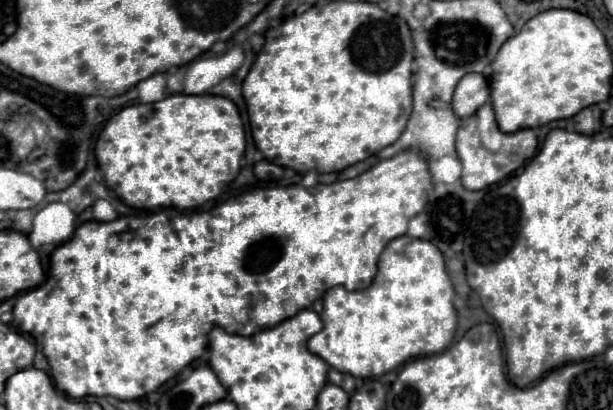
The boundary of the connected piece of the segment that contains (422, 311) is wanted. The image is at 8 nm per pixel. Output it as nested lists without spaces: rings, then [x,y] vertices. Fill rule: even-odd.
[[[400,236],[380,254],[378,274],[368,288],[348,292],[336,286],[326,292],[320,313],[324,328],[308,340],[308,350],[338,372],[356,378],[382,376],[410,358],[450,346],[456,332],[452,298],[454,288],[440,250],[428,240]]]

